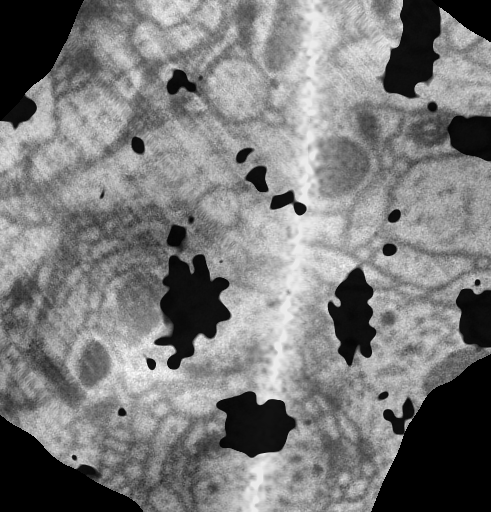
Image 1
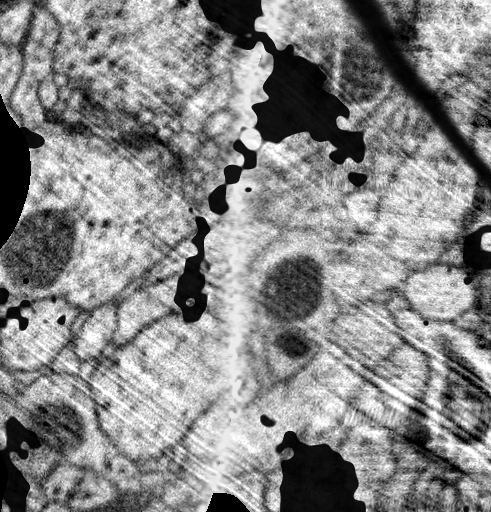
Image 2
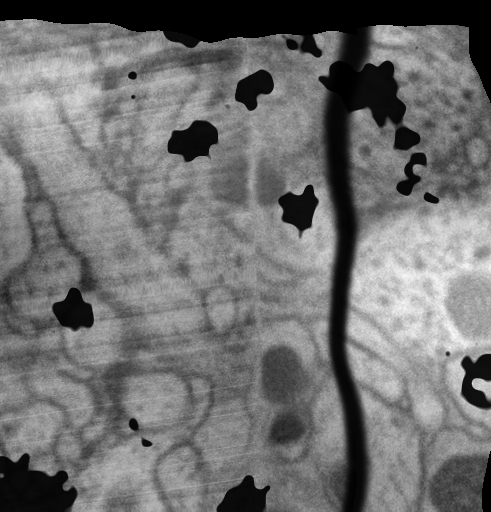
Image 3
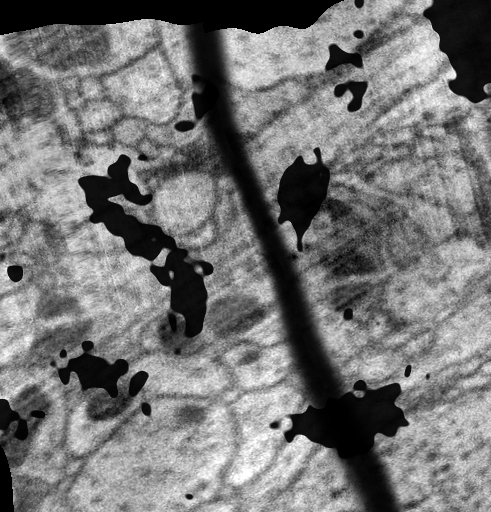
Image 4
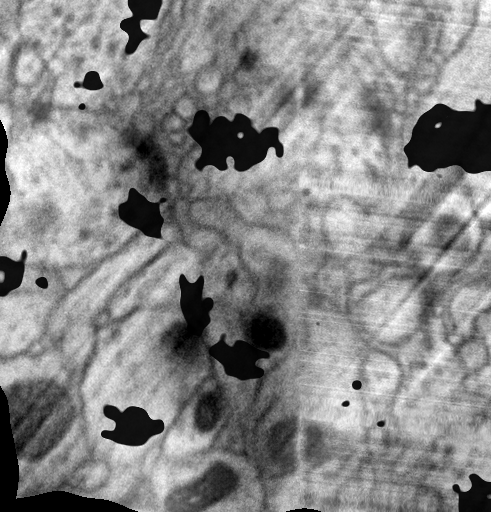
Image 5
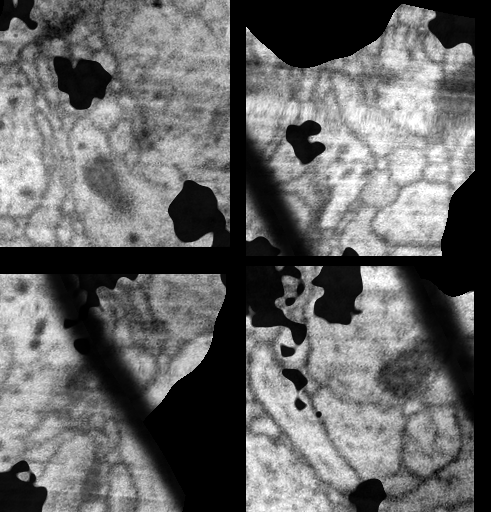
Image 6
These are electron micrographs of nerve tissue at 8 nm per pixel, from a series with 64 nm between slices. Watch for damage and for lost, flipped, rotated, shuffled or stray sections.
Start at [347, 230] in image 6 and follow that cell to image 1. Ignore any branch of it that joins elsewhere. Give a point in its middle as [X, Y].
[152, 41]

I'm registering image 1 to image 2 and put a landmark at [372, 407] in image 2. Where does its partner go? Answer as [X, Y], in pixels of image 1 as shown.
[354, 27]

